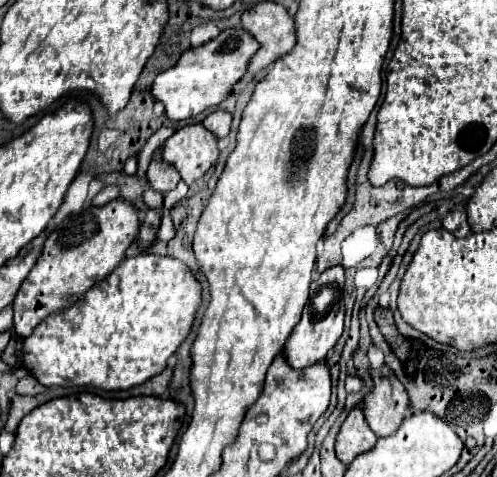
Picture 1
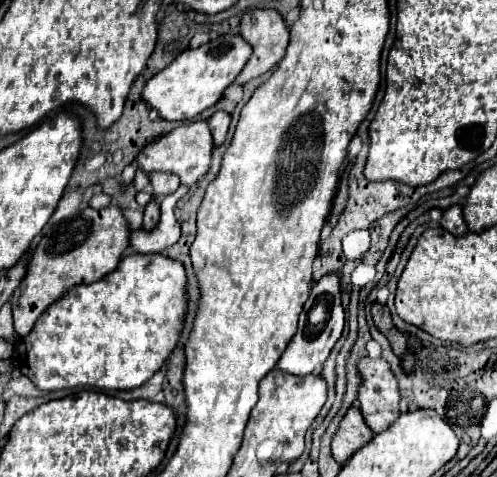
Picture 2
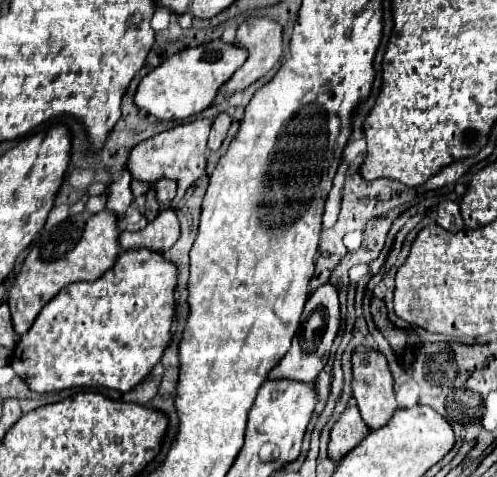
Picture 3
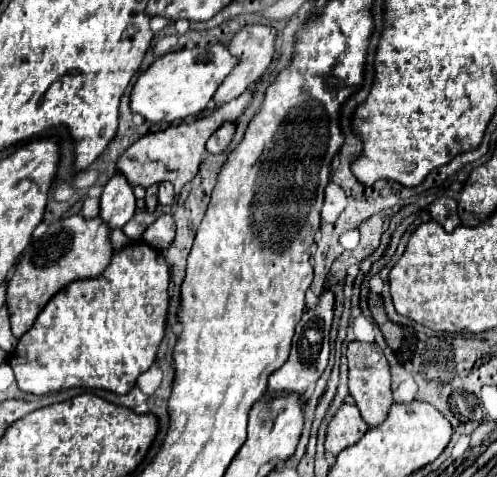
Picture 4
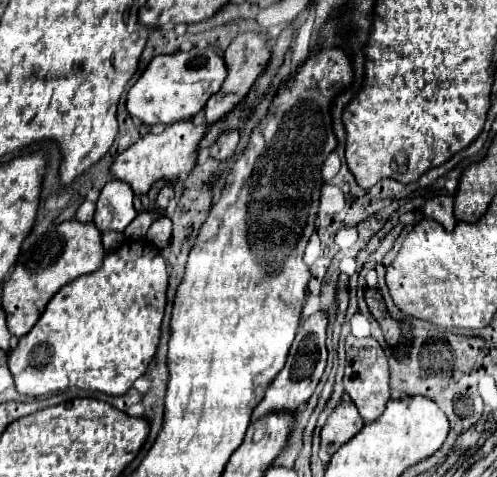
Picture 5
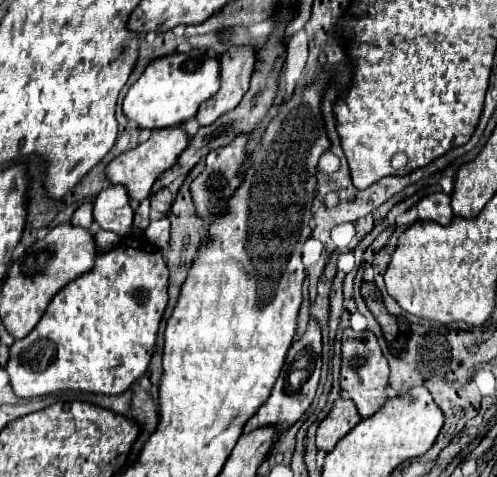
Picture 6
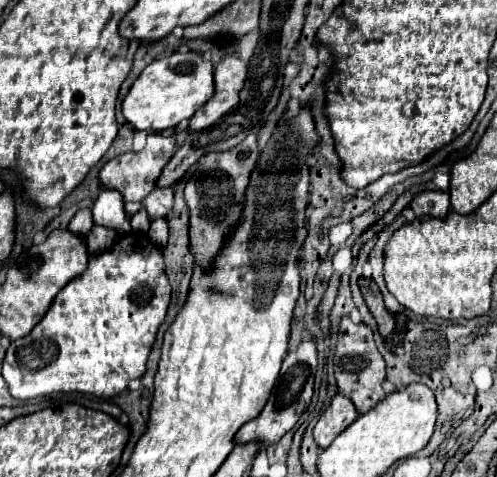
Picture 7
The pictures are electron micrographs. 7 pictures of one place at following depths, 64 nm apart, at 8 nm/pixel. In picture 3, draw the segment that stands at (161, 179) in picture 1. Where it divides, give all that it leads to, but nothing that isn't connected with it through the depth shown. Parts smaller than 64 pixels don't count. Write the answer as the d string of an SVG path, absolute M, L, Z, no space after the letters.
M164 178L164 180L156 180L154 190L156 190L156 198L158 198L158 202L168 202L168 200L172 200L172 198L176 196L178 186L176 186L176 180L168 180L168 178Z

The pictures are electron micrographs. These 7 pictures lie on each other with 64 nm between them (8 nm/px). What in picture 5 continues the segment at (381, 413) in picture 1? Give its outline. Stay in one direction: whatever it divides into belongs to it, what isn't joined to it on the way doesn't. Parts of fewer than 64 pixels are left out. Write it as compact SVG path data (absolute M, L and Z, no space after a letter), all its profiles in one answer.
M354 338L352 344L346 346L346 370L344 370L344 390L350 394L352 402L356 404L362 420L370 424L384 412L384 404L390 400L390 386L388 386L388 360L380 344L370 338Z

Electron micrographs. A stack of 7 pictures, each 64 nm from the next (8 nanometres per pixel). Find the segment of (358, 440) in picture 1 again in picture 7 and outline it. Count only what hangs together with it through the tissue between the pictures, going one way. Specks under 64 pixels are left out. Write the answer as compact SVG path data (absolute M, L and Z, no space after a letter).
M336 394L332 398L330 408L320 416L316 428L314 428L314 440L320 448L328 448L328 444L332 444L332 440L336 436L340 436L340 432L344 432L344 428L348 428L348 424L352 424L352 420L356 420L358 412L356 406L342 394Z

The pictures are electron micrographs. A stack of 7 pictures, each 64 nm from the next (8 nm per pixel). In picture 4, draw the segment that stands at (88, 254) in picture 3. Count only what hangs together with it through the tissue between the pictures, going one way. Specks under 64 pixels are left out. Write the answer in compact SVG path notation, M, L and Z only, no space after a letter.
M68 216L60 220L60 224L42 238L34 240L22 254L22 260L14 272L14 276L8 282L8 296L6 306L10 312L10 324L16 338L20 338L36 320L36 316L42 312L46 302L60 292L66 284L86 278L96 278L104 268L112 262L114 248L108 240L110 226L100 218L84 220L84 216Z

